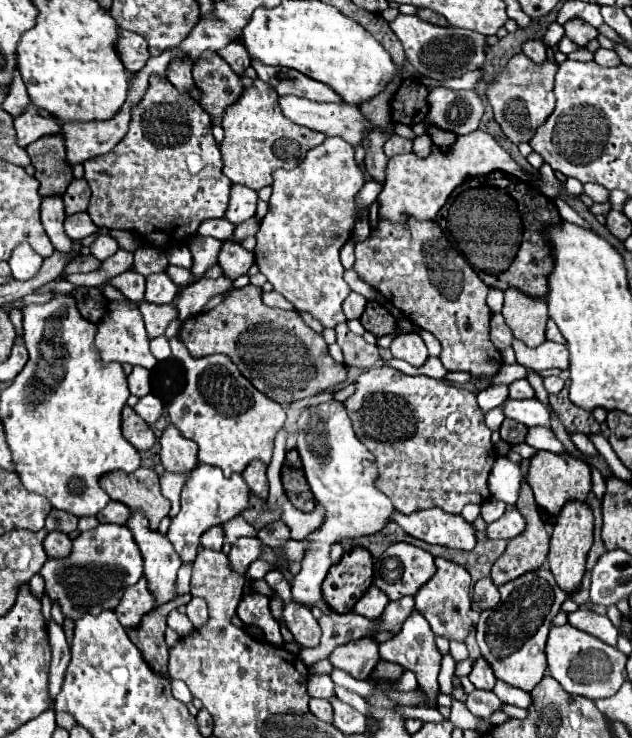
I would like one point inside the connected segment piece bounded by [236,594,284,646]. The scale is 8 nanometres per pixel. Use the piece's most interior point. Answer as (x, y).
(254, 609)

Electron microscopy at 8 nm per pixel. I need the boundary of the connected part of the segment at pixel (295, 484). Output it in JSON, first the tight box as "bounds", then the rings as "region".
{"bounds":[282,450,316,512],"region":[[[296,450],[286,452],[286,460],[282,466],[282,484],[288,500],[302,512],[312,512],[316,508],[314,494],[308,488],[308,482],[302,472],[302,462]]]}

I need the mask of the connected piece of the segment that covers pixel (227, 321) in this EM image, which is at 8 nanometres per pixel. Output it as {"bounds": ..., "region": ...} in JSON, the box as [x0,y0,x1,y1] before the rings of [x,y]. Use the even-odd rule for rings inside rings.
{"bounds":[178,284,346,406],"region":[[[252,284],[226,292],[224,300],[216,308],[184,320],[178,338],[192,358],[220,352],[232,362],[234,340],[246,340],[246,378],[254,388],[264,392],[268,398],[278,400],[282,406],[330,390],[338,382],[346,380],[346,366],[332,360],[322,334],[306,326],[298,312],[268,308],[262,302],[262,288]]]}

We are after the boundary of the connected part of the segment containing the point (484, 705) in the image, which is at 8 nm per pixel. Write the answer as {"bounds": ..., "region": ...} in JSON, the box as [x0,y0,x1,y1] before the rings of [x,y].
{"bounds":[466,690,502,718],"region":[[[474,690],[466,700],[468,710],[480,718],[488,718],[494,710],[500,710],[500,704],[502,702],[496,698],[494,692],[484,692],[484,690]]]}

